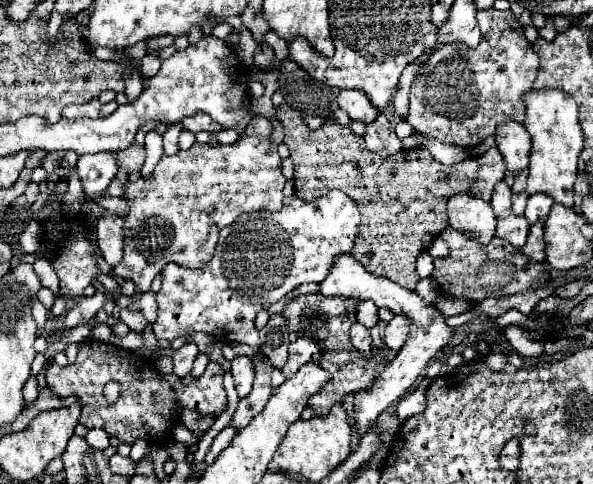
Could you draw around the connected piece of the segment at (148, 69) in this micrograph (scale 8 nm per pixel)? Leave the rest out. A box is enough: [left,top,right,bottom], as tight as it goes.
[141,53,161,79]

